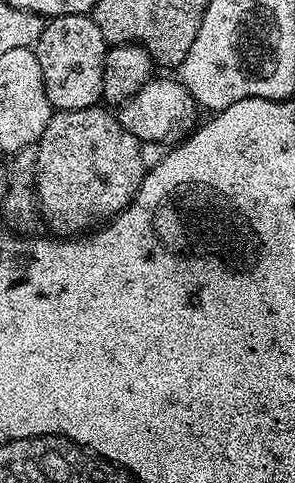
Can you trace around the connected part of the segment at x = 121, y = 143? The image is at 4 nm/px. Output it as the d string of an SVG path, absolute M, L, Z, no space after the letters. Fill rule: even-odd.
M103 106L54 111L37 147L37 212L42 223L44 220L59 238L82 236L111 221L129 206L145 175L141 141L129 134L118 117Z

